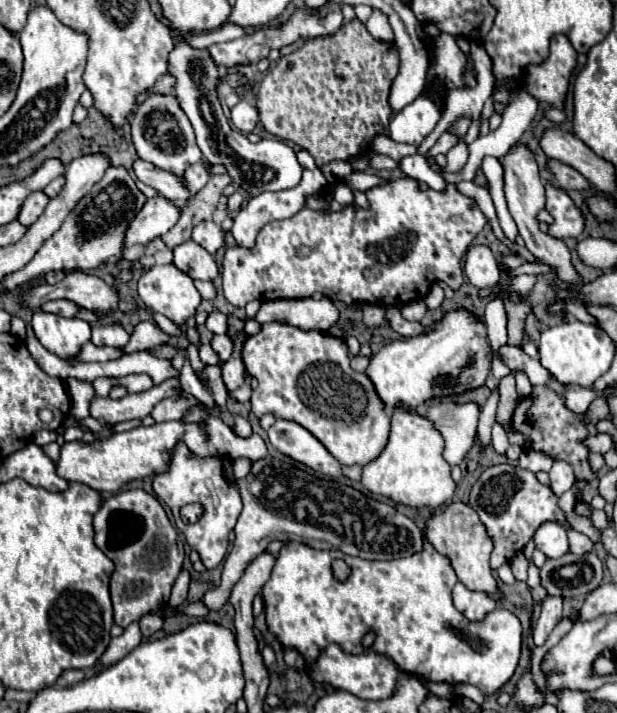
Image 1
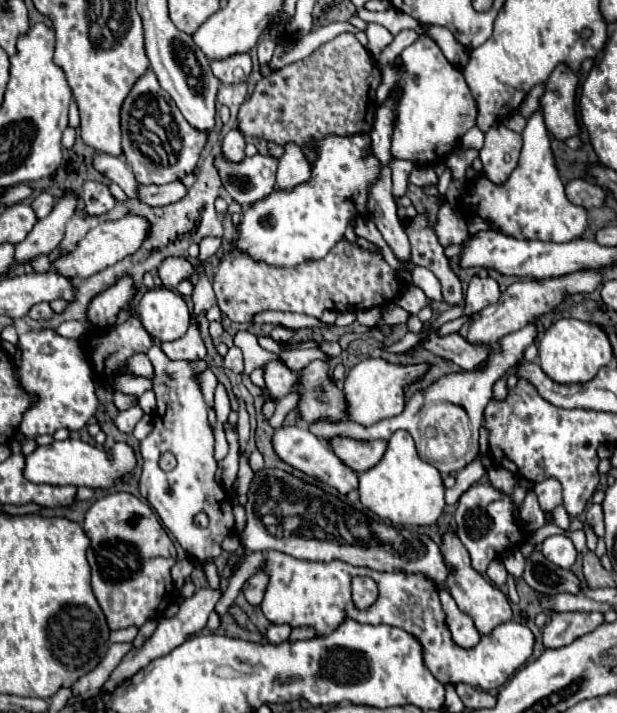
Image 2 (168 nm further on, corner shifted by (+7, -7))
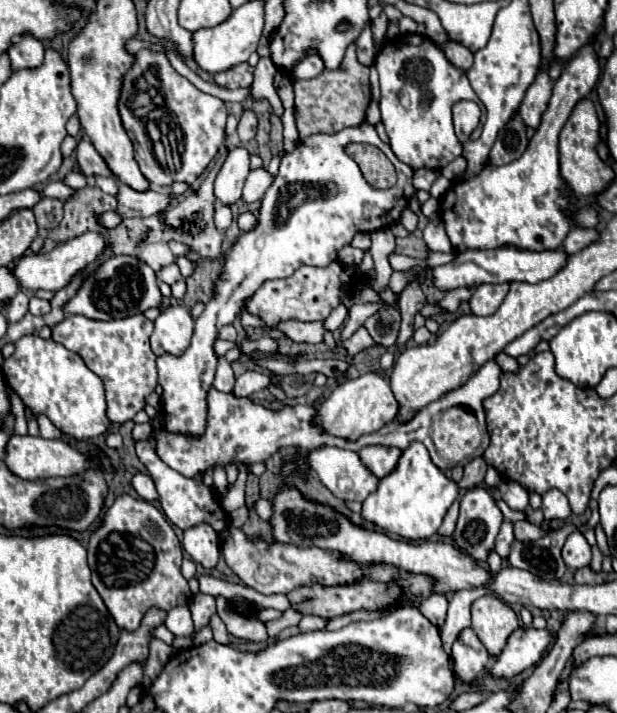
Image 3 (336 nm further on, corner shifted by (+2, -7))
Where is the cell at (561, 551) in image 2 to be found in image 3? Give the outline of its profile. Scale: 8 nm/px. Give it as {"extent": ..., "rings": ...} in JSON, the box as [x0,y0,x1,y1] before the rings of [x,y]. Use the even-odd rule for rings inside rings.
{"extent":[563,532,591,568],"rings":[[[581,532],[569,534],[563,546],[563,560],[569,568],[585,568],[591,562],[591,546]]]}

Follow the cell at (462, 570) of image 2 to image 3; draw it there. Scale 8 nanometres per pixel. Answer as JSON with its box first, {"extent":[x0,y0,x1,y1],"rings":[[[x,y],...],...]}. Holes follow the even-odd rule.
{"extent":[471,594,519,656],"rings":[[[485,594],[471,606],[473,632],[491,656],[499,656],[513,630],[519,628],[515,612],[497,596]]]}

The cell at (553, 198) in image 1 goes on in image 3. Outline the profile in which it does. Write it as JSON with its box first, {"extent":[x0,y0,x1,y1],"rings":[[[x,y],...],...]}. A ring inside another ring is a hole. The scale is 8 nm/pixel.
{"extent":[439,42,599,252],"rings":[[[589,42],[565,64],[563,74],[553,86],[549,108],[543,114],[541,126],[531,138],[525,154],[505,166],[487,164],[479,176],[455,184],[439,200],[441,220],[453,250],[491,250],[507,244],[519,250],[541,252],[557,250],[561,246],[573,222],[563,210],[569,206],[569,192],[559,176],[559,132],[575,104],[591,94],[599,74],[599,56],[593,42]]]}

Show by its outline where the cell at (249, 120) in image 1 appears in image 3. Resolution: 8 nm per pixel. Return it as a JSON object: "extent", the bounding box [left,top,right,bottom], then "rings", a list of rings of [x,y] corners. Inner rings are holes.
{"extent":[215,148,249,206],"rings":[[[233,148],[217,174],[215,198],[225,206],[233,206],[241,198],[241,188],[249,170],[249,152],[245,148]]]}

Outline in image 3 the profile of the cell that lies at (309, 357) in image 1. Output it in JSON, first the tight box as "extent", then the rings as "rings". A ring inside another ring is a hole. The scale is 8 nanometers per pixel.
{"extent":[359,446,401,478],"rings":[[[365,446],[361,448],[359,458],[377,478],[385,478],[395,470],[401,458],[401,450],[389,446]]]}

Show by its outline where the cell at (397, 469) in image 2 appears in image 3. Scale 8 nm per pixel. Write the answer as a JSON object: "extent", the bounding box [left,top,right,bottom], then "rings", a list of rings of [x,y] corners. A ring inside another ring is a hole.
{"extent":[361,442,459,540],"rings":[[[413,442],[407,450],[403,450],[397,468],[379,480],[377,492],[365,498],[361,516],[381,530],[405,540],[427,540],[439,530],[443,516],[455,502],[457,494],[459,486],[431,462],[427,448],[421,442]]]}

